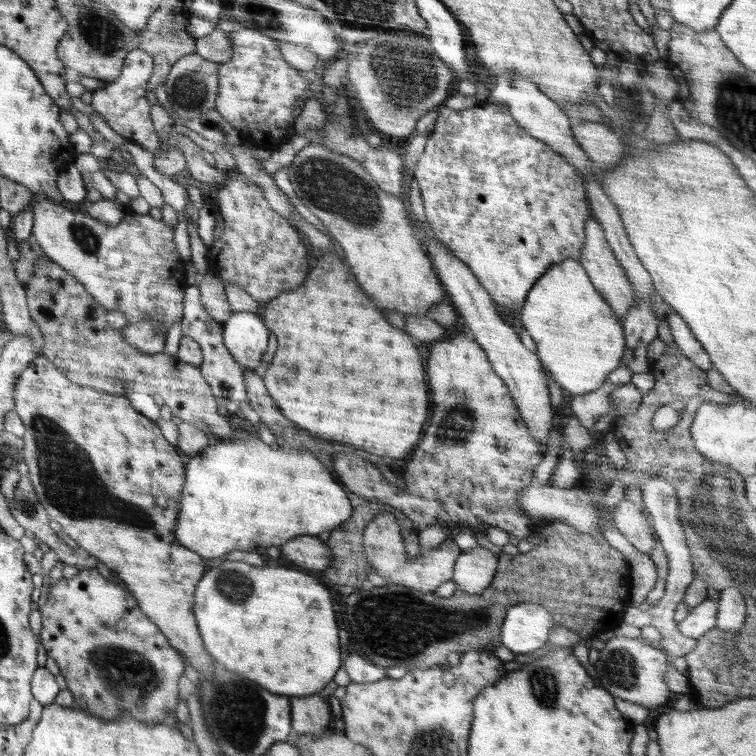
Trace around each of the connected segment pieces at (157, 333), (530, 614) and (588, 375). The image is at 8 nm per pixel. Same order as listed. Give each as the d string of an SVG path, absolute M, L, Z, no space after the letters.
M142 319L127 324L121 331L128 344L148 356L164 351L166 336L160 329L156 330L155 324L151 320Z
M515 604L501 623L502 645L515 654L530 654L548 642L557 623L553 614L539 604Z
M577 259L550 267L528 291L520 322L536 344L539 362L572 396L598 390L606 376L620 368L625 336L622 320L594 288L586 269Z

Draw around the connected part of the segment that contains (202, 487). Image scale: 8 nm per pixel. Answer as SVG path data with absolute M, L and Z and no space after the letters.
M248 435L243 439L234 440L218 440L212 441L198 455L193 456L186 461L185 464L185 481L182 496L180 496L179 511L175 520L173 530L175 540L188 550L193 550L196 554L204 557L206 560L210 558L222 557L231 550L257 550L260 547L276 551L282 544L286 544L289 540L302 535L315 535L321 532L330 532L338 528L351 514L353 506L350 494L344 490L344 486L336 476L330 476L331 470L322 468L322 464L310 454L310 452L298 452L290 446L268 445L264 443L258 435Z

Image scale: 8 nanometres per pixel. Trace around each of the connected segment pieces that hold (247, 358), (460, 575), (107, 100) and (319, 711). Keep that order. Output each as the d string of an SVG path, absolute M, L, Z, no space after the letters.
M233 312L223 323L224 346L243 369L256 371L268 346L268 331L261 314Z
M480 545L462 551L457 557L451 580L455 588L468 594L482 594L493 582L500 555Z
M140 49L130 51L125 56L125 61L120 76L106 83L105 88L92 92L92 108L107 121L108 126L115 130L128 142L139 144L154 154L159 152L159 140L151 119L151 105L146 99L146 88L153 71L153 58Z
M317 693L290 698L292 733L287 742L294 745L296 736L313 734L321 736L330 729L334 717L328 699Z

